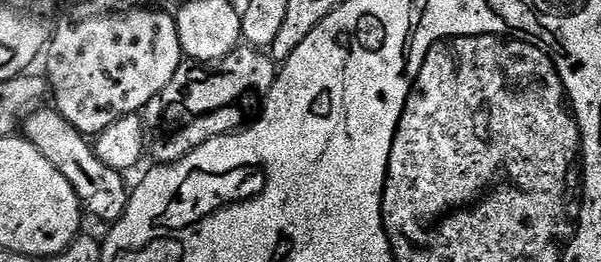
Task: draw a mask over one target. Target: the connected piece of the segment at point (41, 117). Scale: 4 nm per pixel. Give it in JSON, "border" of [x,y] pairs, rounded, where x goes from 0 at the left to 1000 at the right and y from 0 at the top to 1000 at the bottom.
{"border":[[[75,412],[57,435],[40,469],[38,511],[52,553],[78,595],[78,611],[85,611],[85,626],[92,626],[92,641],[98,641],[98,656],[105,656],[105,672],[111,672],[118,718],[125,718],[128,760],[146,813],[150,802],[173,855],[195,847],[208,821],[218,737],[216,698],[208,698],[210,668],[191,641],[178,641],[178,626],[165,611],[150,531],[111,473],[93,412]]]}

